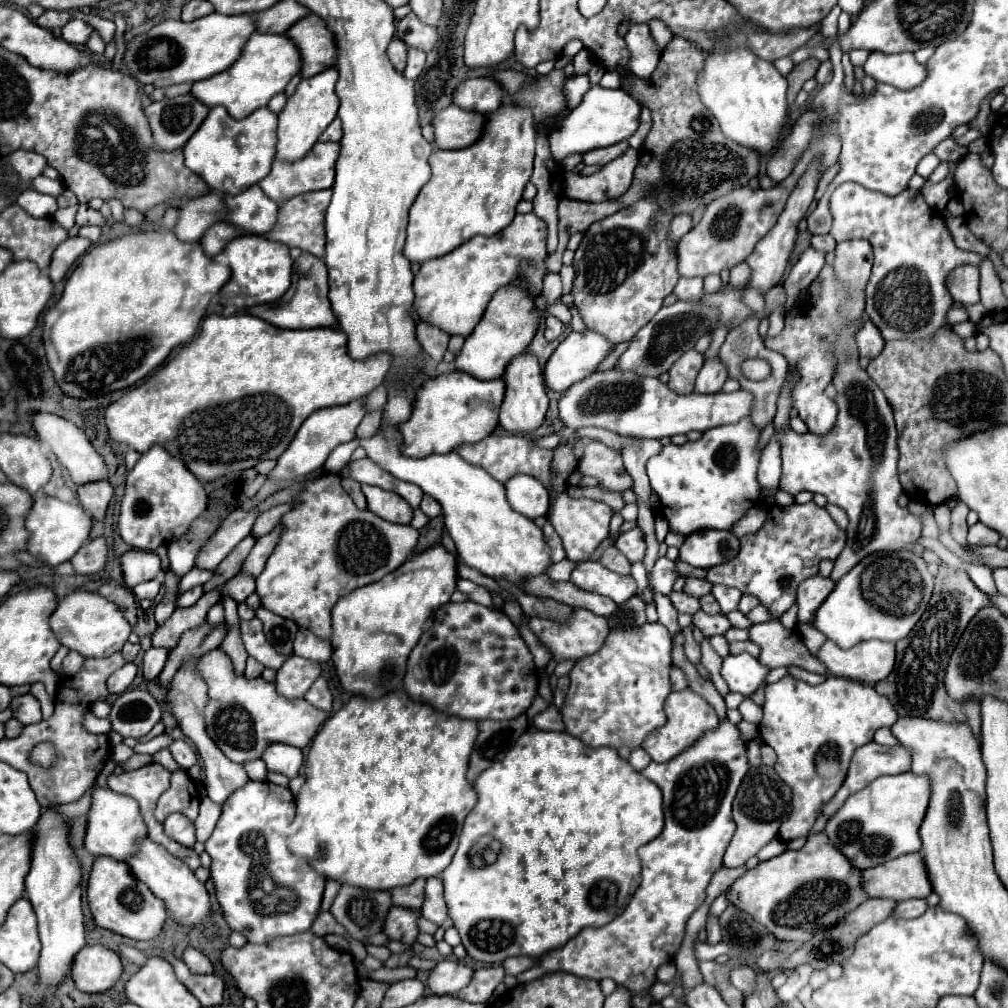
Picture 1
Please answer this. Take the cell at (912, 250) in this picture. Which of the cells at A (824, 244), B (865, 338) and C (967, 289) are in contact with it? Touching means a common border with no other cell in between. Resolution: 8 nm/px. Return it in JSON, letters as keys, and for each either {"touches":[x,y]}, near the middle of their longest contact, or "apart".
{"A":{"touches":[832,237]},"B":{"touches":[878,329]},"C":{"touches":[950,272]}}

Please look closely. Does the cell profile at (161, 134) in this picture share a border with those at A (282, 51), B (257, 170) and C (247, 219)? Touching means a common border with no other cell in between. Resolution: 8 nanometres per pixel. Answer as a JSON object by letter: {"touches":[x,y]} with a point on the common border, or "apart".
{"A":{"touches":[199,100]},"B":{"touches":[198,128]},"C":"apart"}

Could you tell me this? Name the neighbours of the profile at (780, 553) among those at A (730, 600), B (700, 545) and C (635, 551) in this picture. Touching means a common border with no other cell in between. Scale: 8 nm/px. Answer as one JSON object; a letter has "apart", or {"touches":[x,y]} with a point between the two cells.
{"A":{"touches":[729,586]},"B":{"touches":[728,560]},"C":"apart"}

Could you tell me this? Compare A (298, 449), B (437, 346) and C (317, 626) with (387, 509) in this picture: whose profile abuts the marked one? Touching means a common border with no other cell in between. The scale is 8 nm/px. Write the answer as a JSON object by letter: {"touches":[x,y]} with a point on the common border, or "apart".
{"A":"apart","B":"apart","C":{"touches":[385,519]}}

